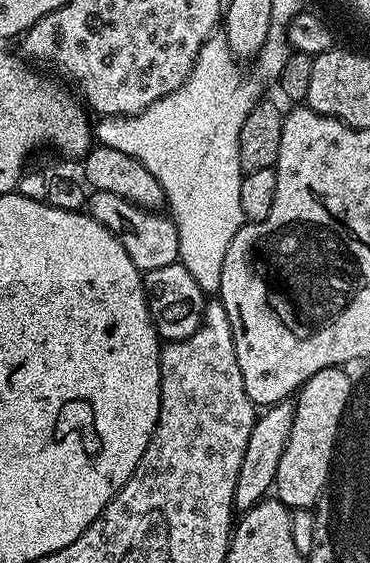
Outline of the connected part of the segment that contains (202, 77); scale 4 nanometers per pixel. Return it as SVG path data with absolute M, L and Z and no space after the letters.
M214 37L208 39L203 45L203 49L199 49L197 60L187 77L187 81L183 85L179 85L179 89L167 93L167 97L155 101L155 105L143 109L143 113L128 117L124 115L107 115L98 118L95 123L95 139L100 146L119 149L119 153L123 153L132 159L138 159L147 169L147 173L151 173L151 177L155 177L159 181L159 185L163 185L167 207L171 212L171 217L176 223L177 232L179 233L178 260L185 266L187 273L191 273L191 277L195 277L195 281L199 281L199 285L206 293L220 292L223 257L227 257L227 249L231 249L231 241L235 237L235 233L242 231L243 224L246 222L243 205L239 205L239 185L241 184L241 176L243 174L241 162L239 161L239 129L243 129L243 121L247 121L247 113L251 113L251 109L259 102L259 95L257 95L256 81L244 79L241 76L240 70L242 71L242 68L235 62L224 38Z

